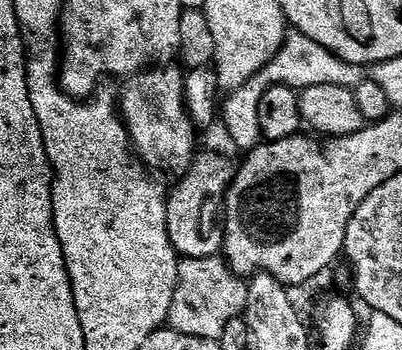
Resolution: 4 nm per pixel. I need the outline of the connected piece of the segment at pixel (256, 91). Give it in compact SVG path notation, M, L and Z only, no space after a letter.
M297 31L287 32L286 42L278 48L278 54L267 63L252 79L248 79L238 89L229 94L230 97L220 109L220 121L226 124L226 133L234 140L234 145L241 151L255 149L260 144L258 134L258 108L264 91L273 85L287 85L289 89L299 91L317 85L345 85L353 87L360 80L360 69L357 65L350 65L344 59L332 55L320 43L312 43L308 35Z

